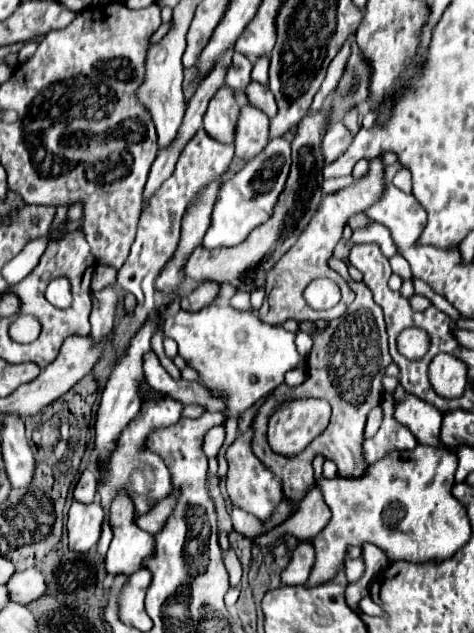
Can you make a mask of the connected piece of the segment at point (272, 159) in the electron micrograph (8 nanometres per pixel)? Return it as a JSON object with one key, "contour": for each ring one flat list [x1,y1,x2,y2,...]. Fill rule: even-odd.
{"contour":[[277,138,265,146,265,152,257,154,233,178,229,178,223,184,219,198,215,202,211,224,203,238,203,246,209,250,219,246,235,246,241,240,245,240,255,226,263,224,271,216,273,206,285,186,289,164,291,164,291,146,283,138]]}

